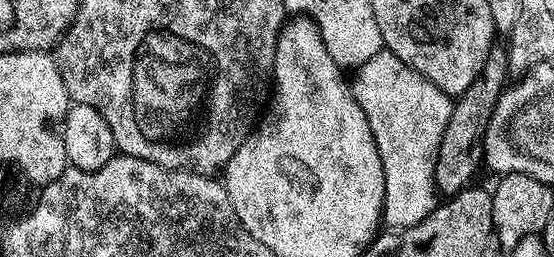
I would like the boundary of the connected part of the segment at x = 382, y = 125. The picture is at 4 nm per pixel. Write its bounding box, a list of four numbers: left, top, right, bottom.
[351,47,455,230]

